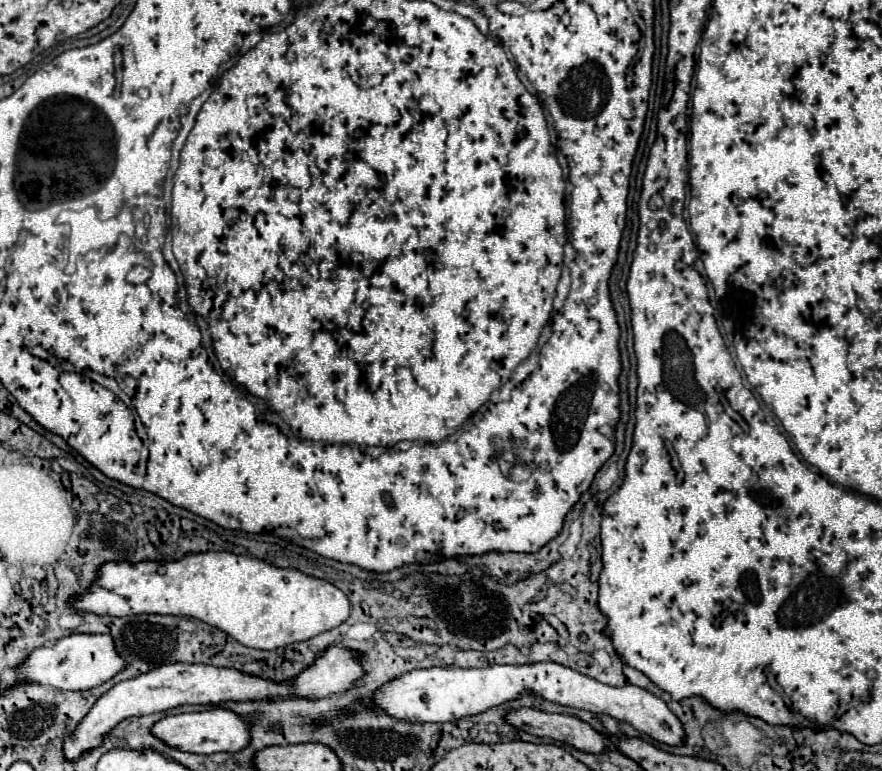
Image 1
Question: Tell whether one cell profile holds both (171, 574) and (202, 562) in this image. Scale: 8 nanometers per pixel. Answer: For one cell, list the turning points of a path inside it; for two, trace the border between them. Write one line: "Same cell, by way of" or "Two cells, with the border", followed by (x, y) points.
Same cell, by way of (187, 560)

